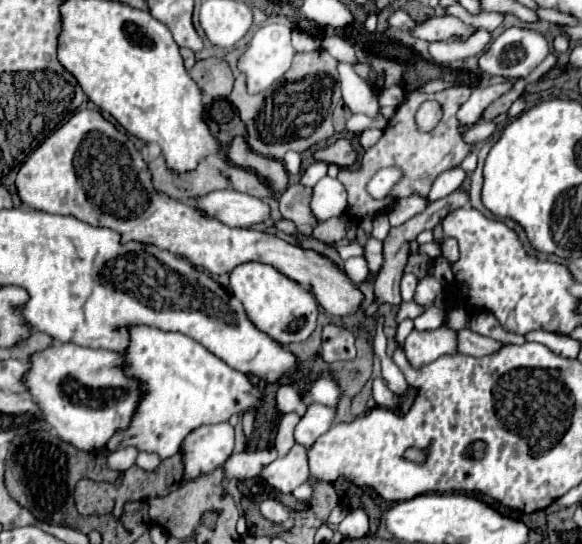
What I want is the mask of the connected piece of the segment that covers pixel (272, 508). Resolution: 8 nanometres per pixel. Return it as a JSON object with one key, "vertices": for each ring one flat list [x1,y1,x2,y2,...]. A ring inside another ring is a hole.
{"vertices":[[264,500,264,502,260,502,260,512,268,520,272,520,274,524,282,524,282,522,286,522,290,518,290,512,278,500]]}

